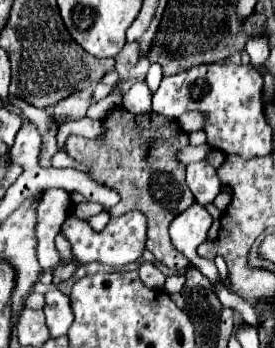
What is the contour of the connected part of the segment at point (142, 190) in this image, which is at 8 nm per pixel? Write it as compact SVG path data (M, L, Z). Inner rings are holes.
M123 106L107 114L103 136L95 140L71 136L65 144L65 152L75 162L87 166L95 182L121 194L121 202L111 208L111 216L121 216L127 210L141 210L147 216L147 250L173 270L189 266L189 260L175 250L169 238L171 220L195 202L191 190L185 186L185 166L177 160L179 150L187 146L189 134L173 118L163 118L155 112L133 114Z

